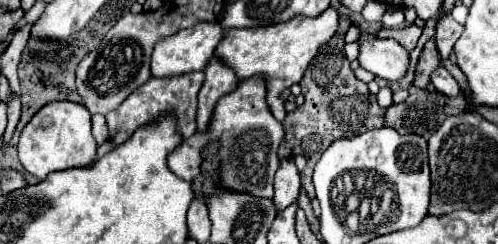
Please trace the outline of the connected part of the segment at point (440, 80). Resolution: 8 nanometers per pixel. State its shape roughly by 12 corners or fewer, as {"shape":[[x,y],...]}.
{"shape":[[444,66],[432,72],[432,84],[446,96],[462,94]]}

